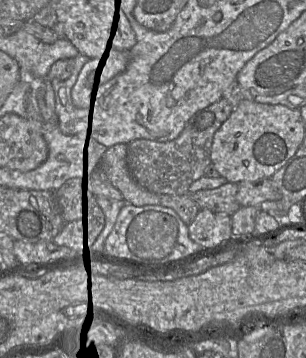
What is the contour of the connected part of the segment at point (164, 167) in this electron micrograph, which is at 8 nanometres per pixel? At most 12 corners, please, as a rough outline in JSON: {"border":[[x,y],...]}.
{"border":[[222,97],[174,140],[128,144],[136,182],[183,195],[211,163],[233,111]]}

